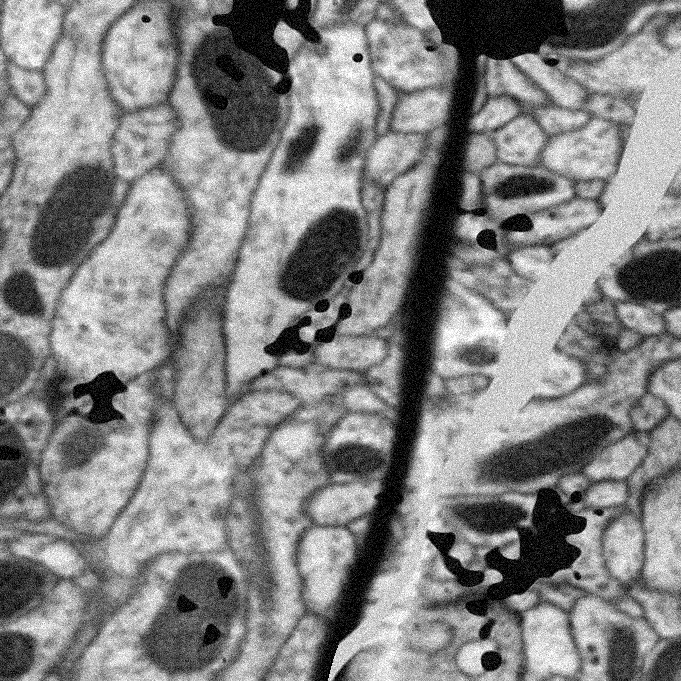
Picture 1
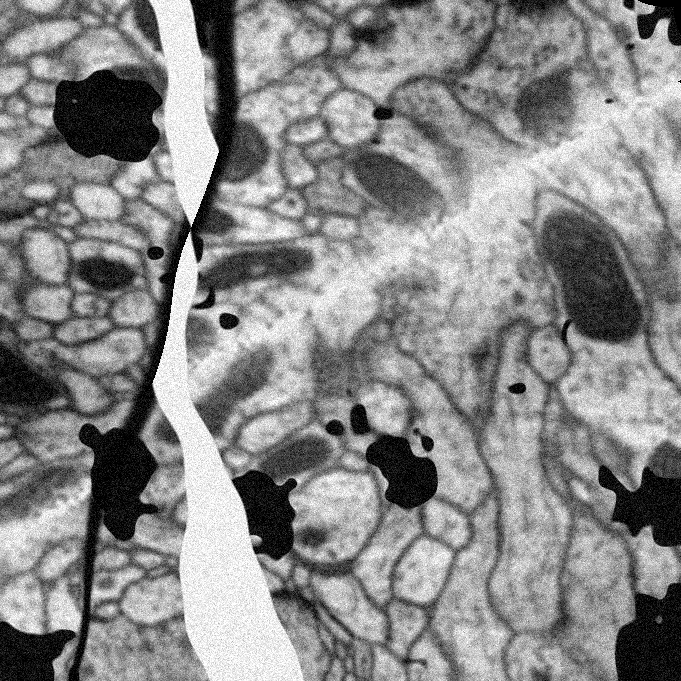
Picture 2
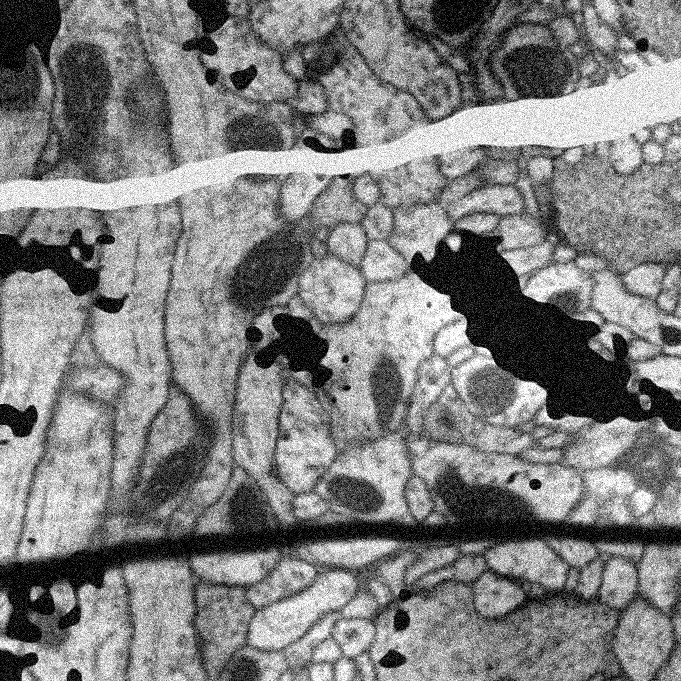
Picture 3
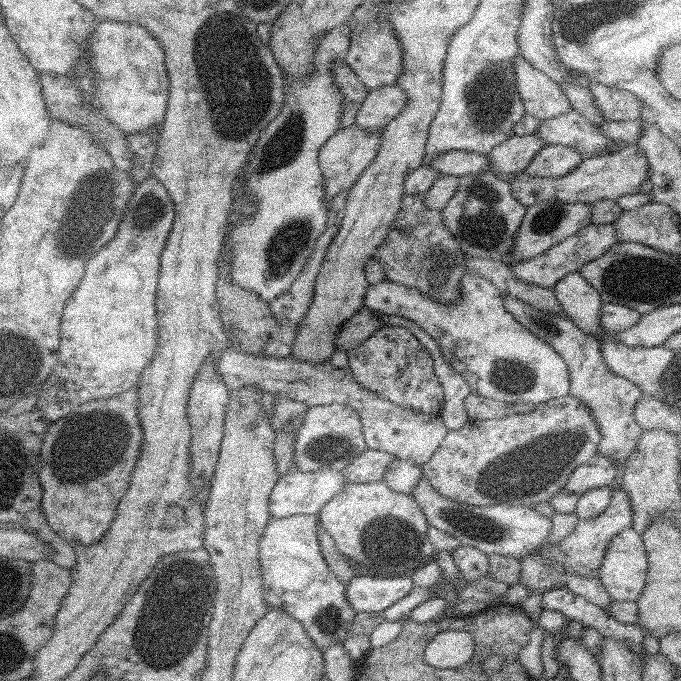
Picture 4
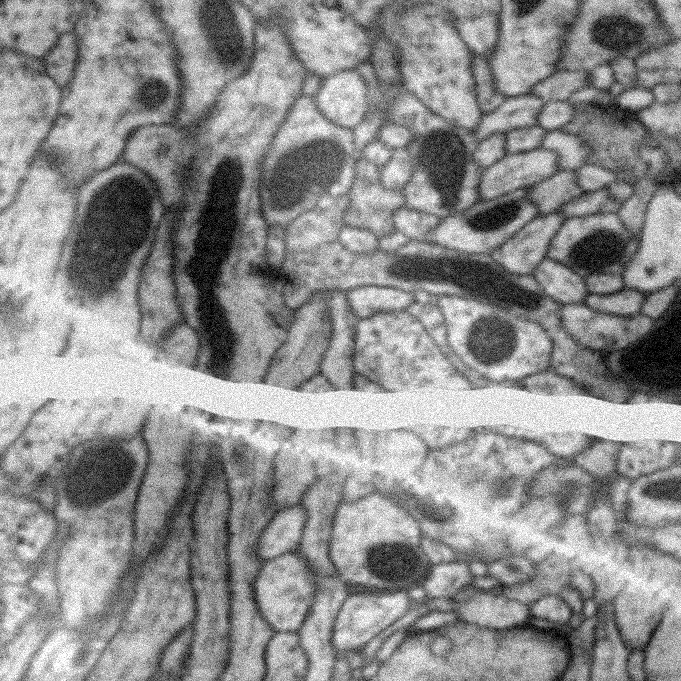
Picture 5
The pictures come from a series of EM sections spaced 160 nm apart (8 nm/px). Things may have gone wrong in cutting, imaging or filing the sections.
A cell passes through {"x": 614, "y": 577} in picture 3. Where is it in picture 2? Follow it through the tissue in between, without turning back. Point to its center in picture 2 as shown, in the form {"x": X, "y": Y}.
{"x": 56, "y": 563}

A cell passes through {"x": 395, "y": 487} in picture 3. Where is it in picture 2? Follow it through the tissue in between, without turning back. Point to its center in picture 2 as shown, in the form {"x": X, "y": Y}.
{"x": 311, "y": 451}

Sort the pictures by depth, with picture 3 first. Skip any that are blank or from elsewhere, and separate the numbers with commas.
3, 2, 5, 4, 1

